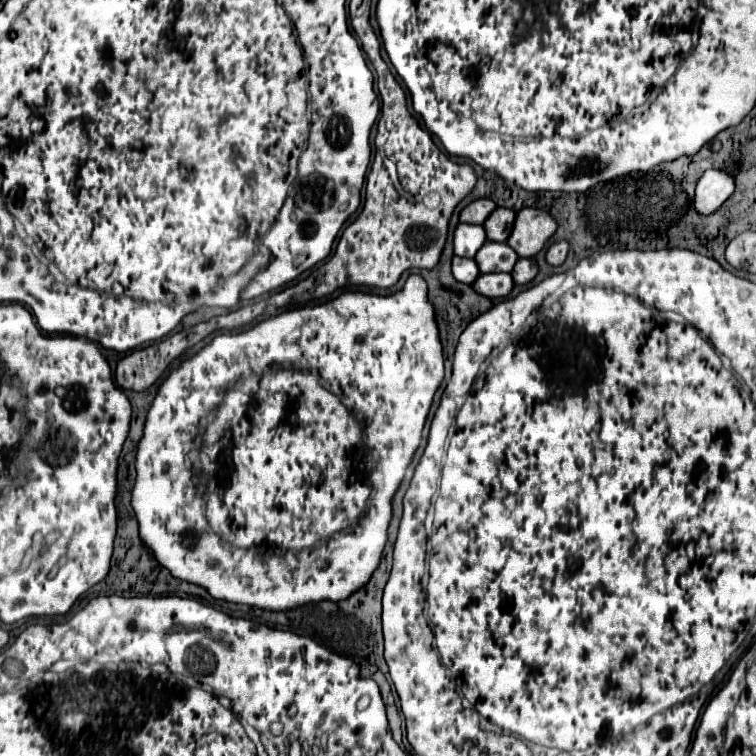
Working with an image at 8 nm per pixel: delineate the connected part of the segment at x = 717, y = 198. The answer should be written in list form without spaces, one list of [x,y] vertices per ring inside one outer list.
[[[708,169],[696,185],[696,197],[694,197],[694,209],[698,215],[712,215],[716,213],[722,203],[734,193],[734,179],[726,171]]]

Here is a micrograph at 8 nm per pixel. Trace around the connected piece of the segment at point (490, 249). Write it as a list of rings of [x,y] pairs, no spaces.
[[[488,241],[476,255],[476,263],[482,273],[510,273],[514,269],[514,263],[518,261],[518,255],[514,249],[510,249],[506,243],[494,243]]]

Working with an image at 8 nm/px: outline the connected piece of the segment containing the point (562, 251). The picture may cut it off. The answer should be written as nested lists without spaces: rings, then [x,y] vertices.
[[[558,241],[558,243],[554,243],[554,245],[548,247],[546,261],[550,265],[562,265],[564,259],[566,259],[566,255],[568,255],[568,243],[566,241]]]

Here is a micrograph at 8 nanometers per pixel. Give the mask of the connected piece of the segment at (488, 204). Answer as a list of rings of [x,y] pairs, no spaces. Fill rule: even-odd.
[[[476,199],[470,205],[466,205],[460,213],[460,223],[474,223],[474,225],[484,225],[486,217],[496,209],[496,203],[490,199]]]

